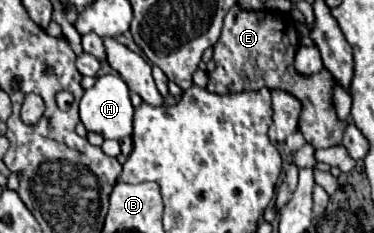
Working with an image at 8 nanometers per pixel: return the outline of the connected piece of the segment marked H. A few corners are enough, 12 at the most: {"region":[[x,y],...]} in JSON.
{"region":[[116,74],[98,76],[80,100],[88,132],[132,136],[134,108]]}

